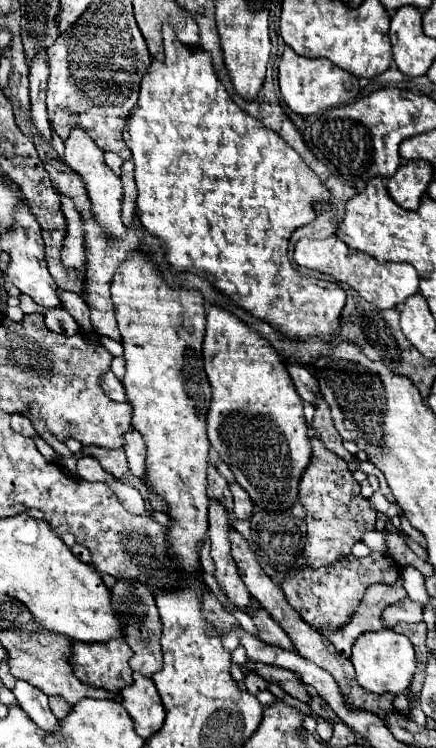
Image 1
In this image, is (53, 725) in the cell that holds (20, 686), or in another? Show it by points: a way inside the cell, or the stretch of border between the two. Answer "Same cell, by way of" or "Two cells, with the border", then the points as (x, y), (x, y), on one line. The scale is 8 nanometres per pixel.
Same cell, by way of (48, 725)

